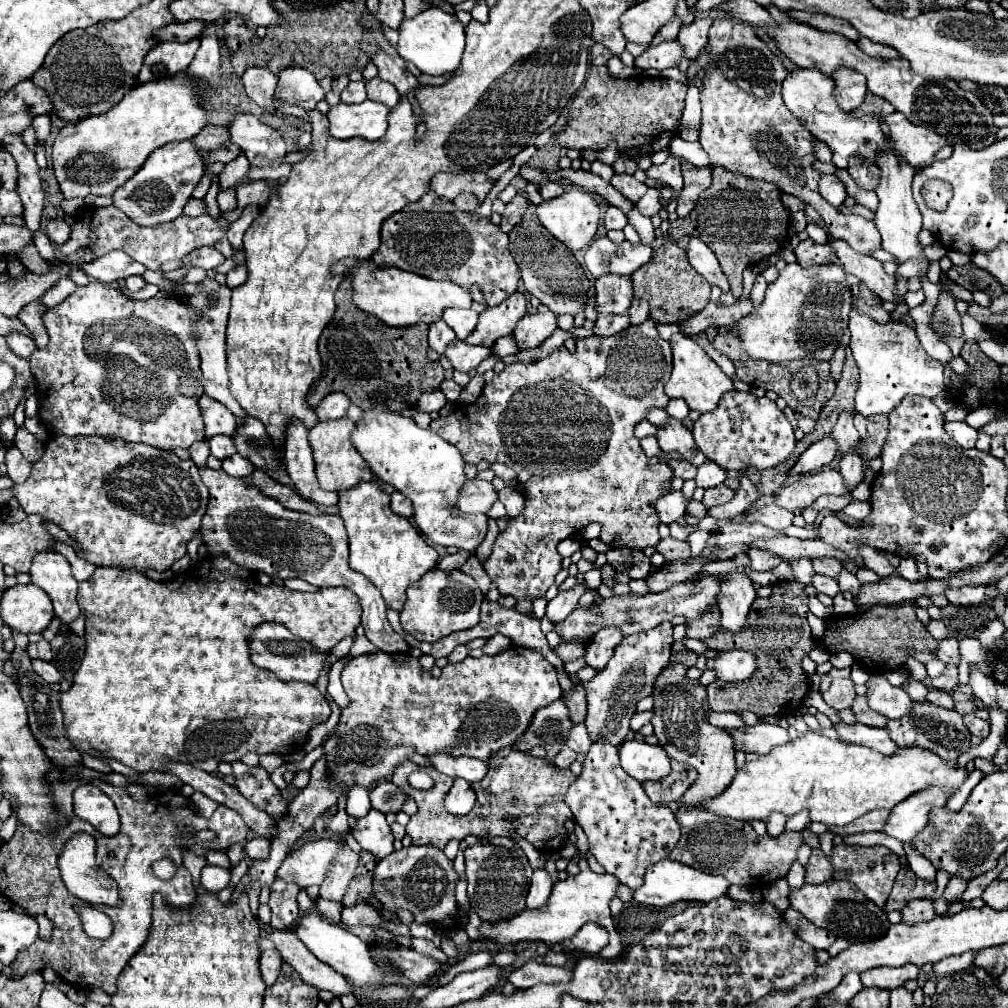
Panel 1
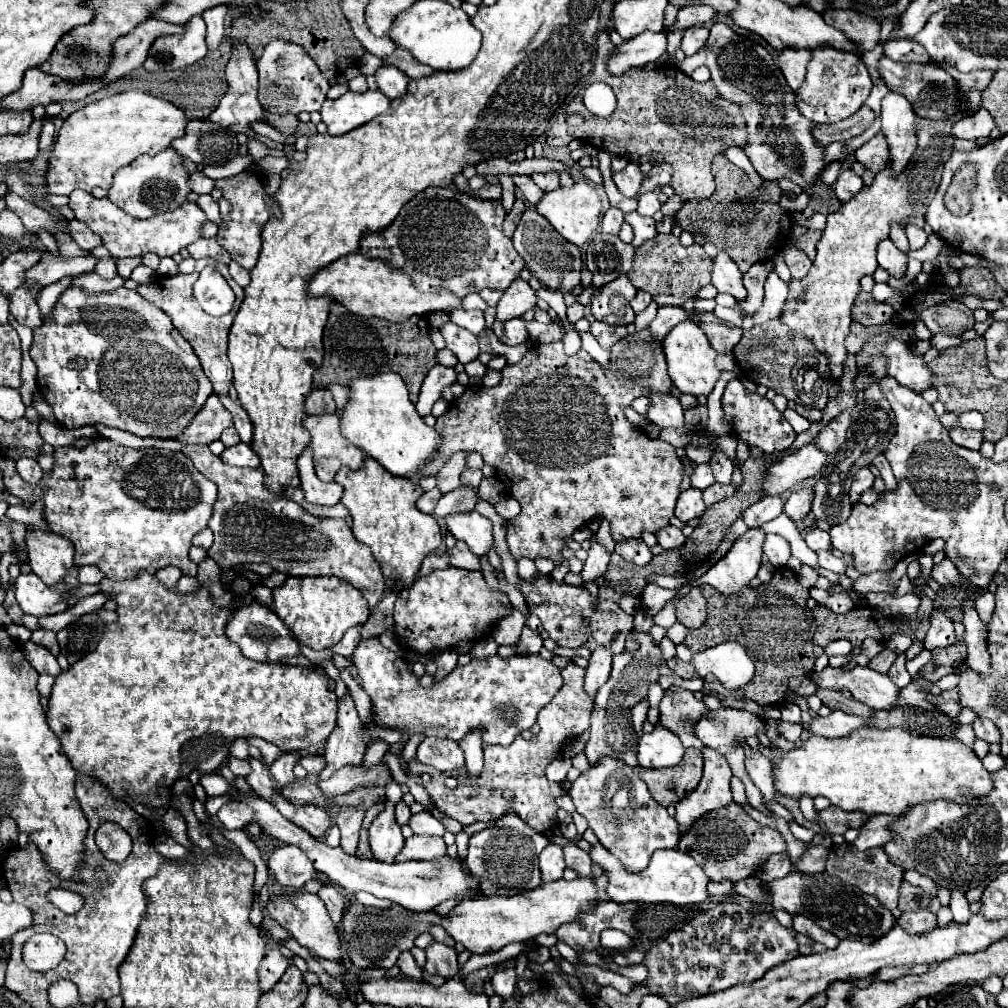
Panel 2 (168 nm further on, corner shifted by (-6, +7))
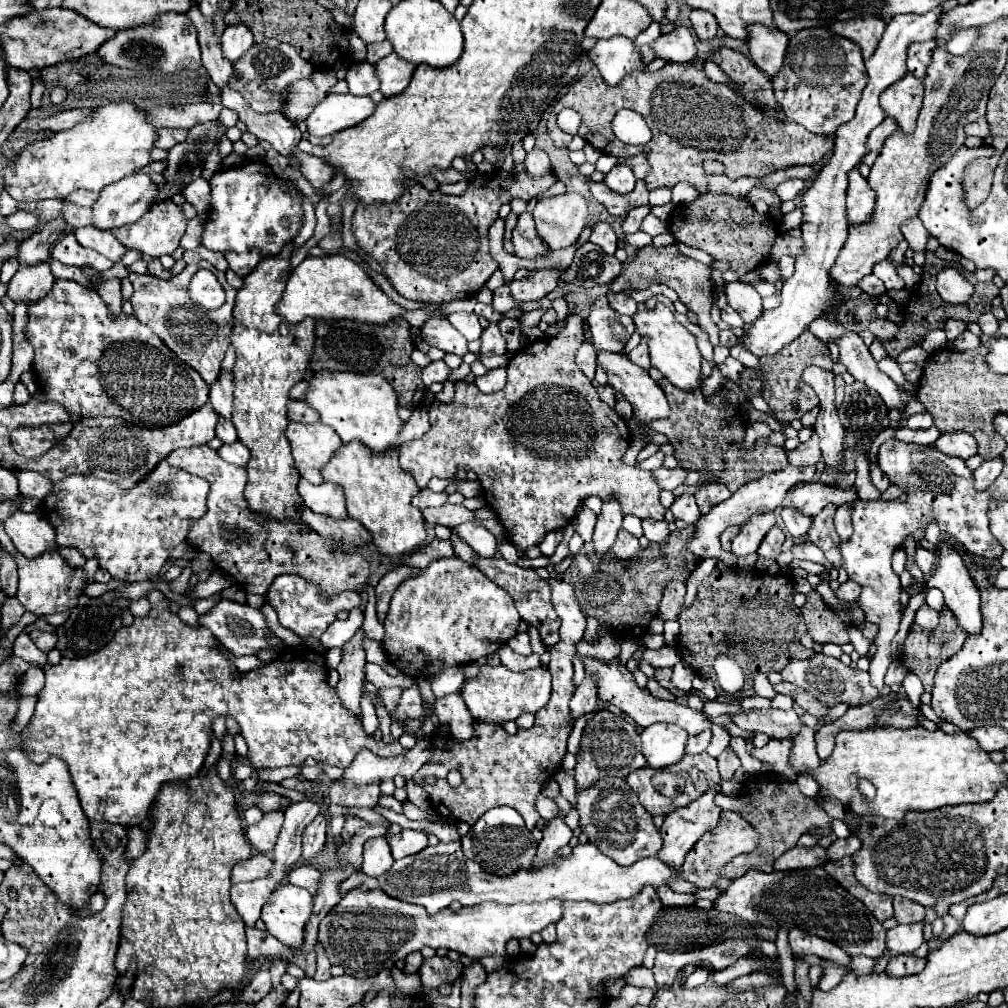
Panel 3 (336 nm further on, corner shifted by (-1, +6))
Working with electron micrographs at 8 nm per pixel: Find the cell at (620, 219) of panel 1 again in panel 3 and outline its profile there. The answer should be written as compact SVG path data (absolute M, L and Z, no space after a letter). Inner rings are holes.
M598 222L598 224L594 224L594 228L592 228L590 242L602 246L608 254L614 254L614 252L616 252L616 242L618 242L618 238L616 238L616 234L614 234L614 230L612 230L612 226L610 226L608 222Z

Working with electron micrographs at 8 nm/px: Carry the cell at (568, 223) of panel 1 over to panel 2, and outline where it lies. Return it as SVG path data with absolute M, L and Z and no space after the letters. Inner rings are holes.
M577 181L569 189L561 187L561 189L545 193L535 209L537 209L539 215L543 215L555 227L555 231L559 231L561 237L565 237L567 241L571 241L577 247L583 247L595 235L595 231L599 227L601 201L599 201L597 191L585 181Z

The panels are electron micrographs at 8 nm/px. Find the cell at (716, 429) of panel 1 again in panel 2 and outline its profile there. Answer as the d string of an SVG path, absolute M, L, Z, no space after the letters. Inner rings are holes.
M731 379L725 387L723 399L721 399L723 411L725 411L725 419L731 425L731 435L735 435L737 439L747 441L747 445L757 445L761 447L765 453L777 453L777 451L785 451L793 445L795 441L795 431L793 427L787 423L787 419L773 407L773 403L765 397L749 395L745 391L745 387L741 385L739 379Z

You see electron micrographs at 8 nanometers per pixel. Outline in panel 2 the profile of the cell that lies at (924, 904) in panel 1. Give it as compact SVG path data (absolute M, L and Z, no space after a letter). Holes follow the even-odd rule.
M923 909L923 911L917 911L917 913L903 913L897 923L903 931L907 931L911 935L927 933L927 931L937 927L937 919L929 909Z

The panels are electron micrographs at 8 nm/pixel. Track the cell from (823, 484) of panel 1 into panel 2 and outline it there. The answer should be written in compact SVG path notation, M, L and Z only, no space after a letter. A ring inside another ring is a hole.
M763 497L761 501L757 501L749 509L745 509L741 519L745 521L745 525L749 529L751 527L761 527L763 523L779 517L781 509L783 509L783 499L781 497Z

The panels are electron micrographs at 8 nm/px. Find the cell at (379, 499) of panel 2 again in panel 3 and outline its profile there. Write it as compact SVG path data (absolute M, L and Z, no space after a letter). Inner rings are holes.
M358 442L344 444L334 458L322 468L326 482L334 482L344 488L348 516L358 520L370 534L378 554L390 558L410 556L426 544L426 522L420 510L412 506L412 498L420 492L414 478L406 474L398 464L398 452L370 454Z

